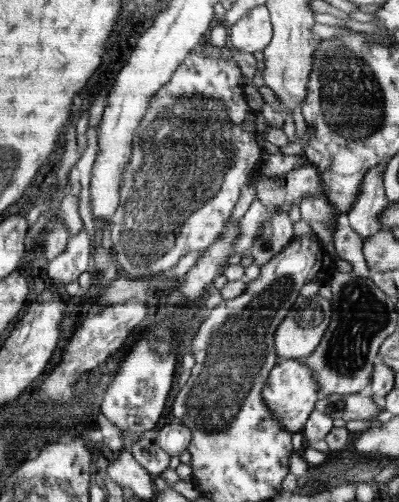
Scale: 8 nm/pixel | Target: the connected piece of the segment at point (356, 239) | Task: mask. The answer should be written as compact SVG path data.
M347 214L338 217L338 227L334 235L334 246L339 259L351 263L352 272L357 276L371 276L371 271L366 265L364 254L362 253L363 238L357 231L351 228Z

